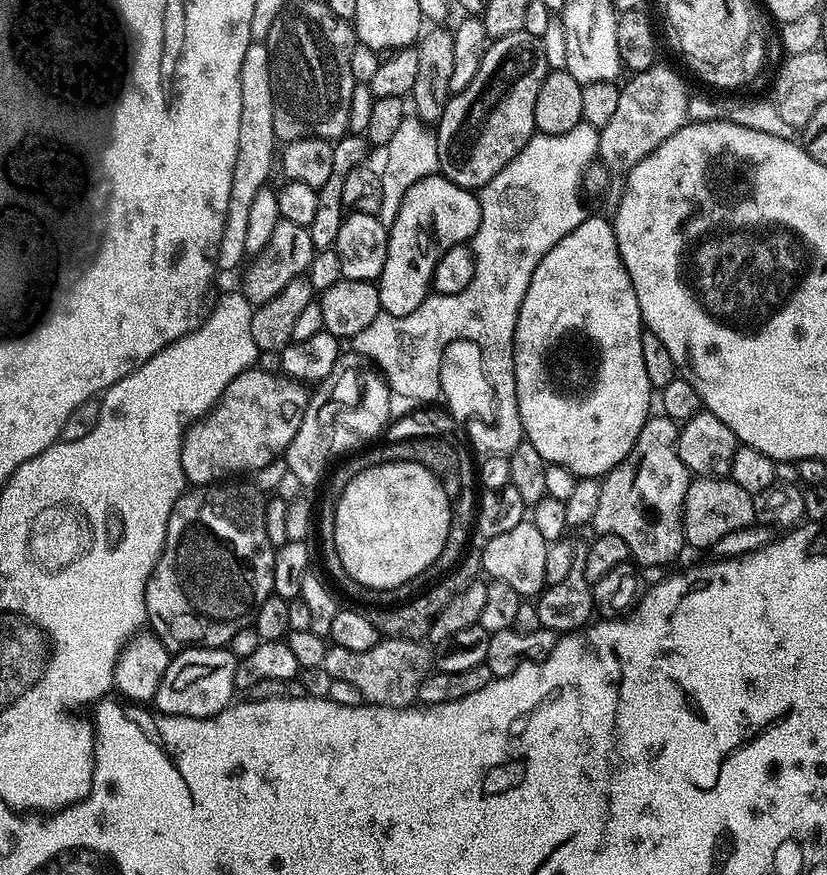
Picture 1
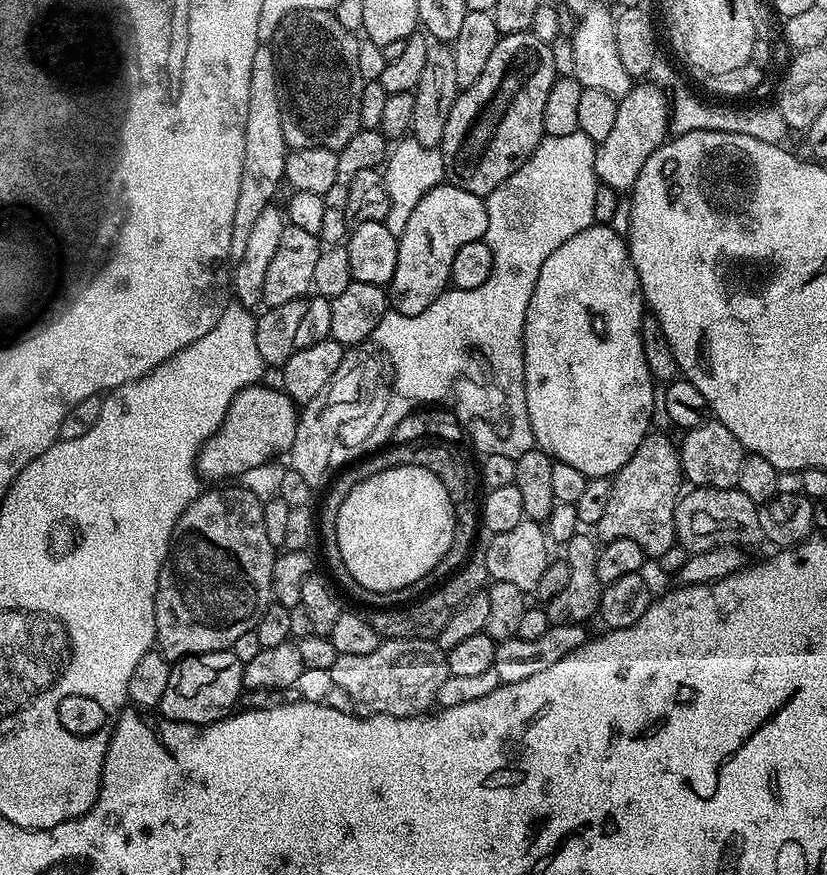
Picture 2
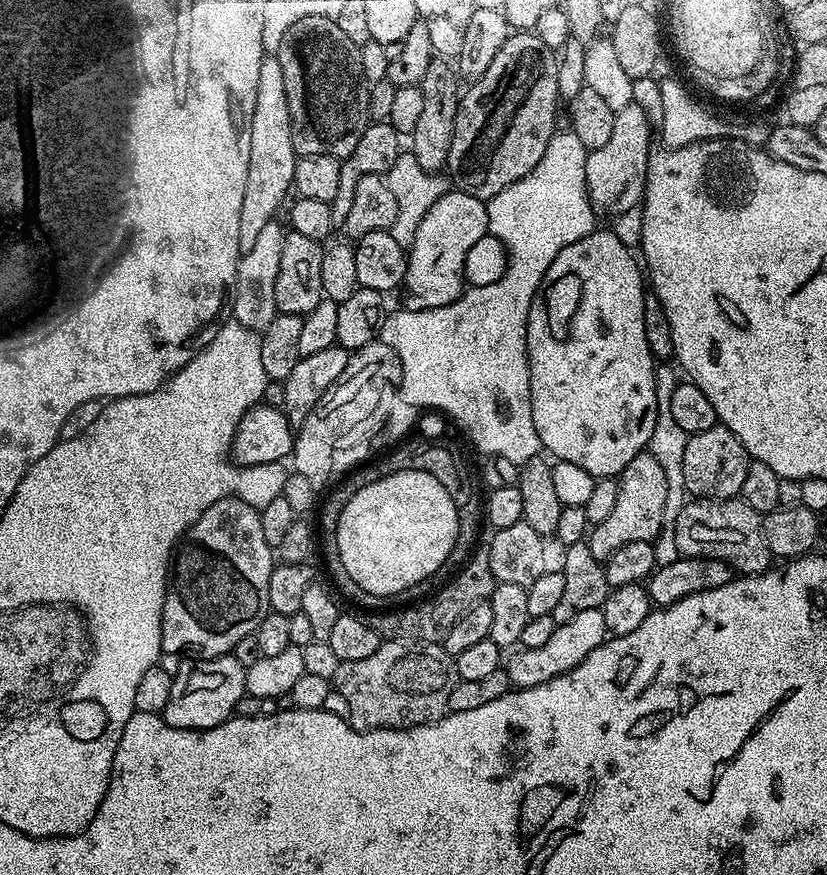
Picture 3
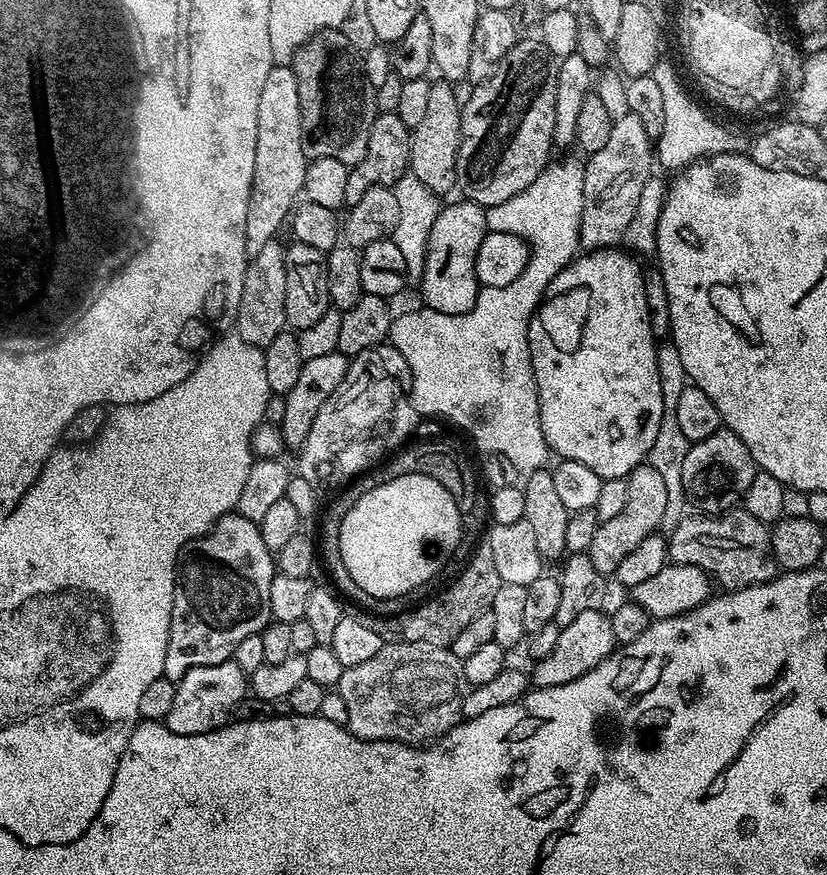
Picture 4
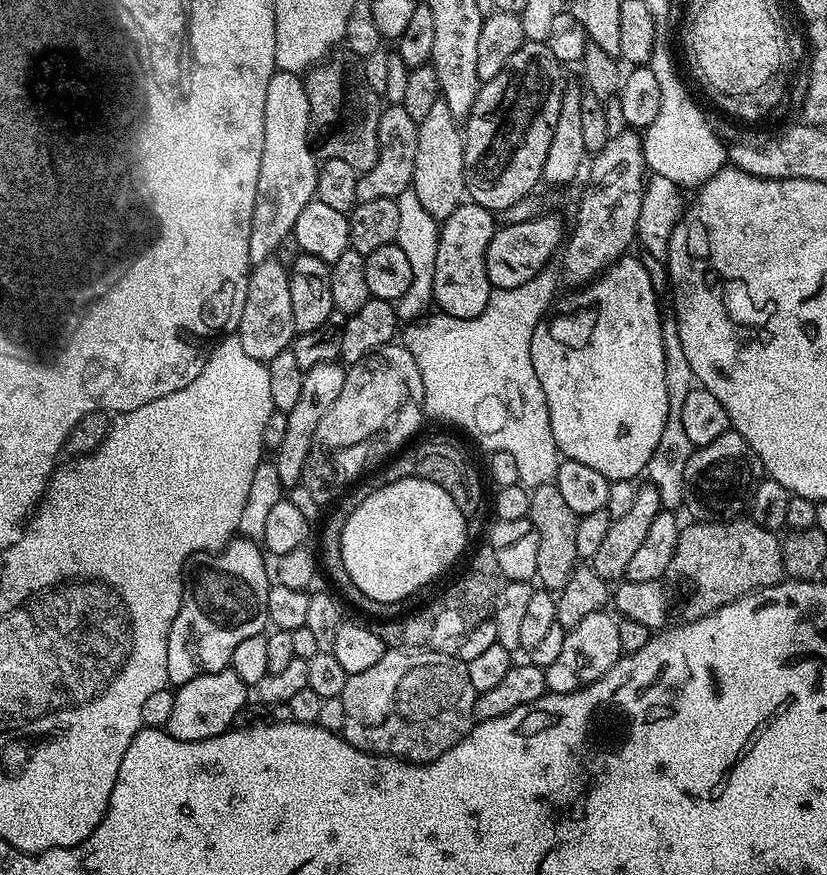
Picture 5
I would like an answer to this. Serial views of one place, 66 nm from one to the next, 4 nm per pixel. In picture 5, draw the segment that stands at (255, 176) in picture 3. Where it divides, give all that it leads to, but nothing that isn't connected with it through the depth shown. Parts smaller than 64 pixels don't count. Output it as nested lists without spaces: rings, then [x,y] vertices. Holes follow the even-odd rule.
[[[276,71],[266,86],[266,118],[262,138],[262,166],[258,166],[258,190],[254,198],[254,218],[250,226],[250,265],[255,266],[277,255],[280,243],[291,237],[298,214],[315,197],[318,182],[318,161],[308,143],[310,98],[306,98],[303,79],[294,72]]]

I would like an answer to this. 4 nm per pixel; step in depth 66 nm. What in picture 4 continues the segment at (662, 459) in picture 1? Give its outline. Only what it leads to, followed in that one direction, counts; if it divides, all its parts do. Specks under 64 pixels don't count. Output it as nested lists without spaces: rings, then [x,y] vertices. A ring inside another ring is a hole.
[[[646,462],[639,464],[626,479],[628,495],[625,508],[616,517],[600,522],[598,534],[594,534],[594,542],[590,542],[587,551],[590,562],[594,562],[598,574],[605,578],[615,577],[618,562],[622,562],[634,546],[640,545],[642,538],[657,535],[662,514],[666,514],[666,481],[660,477],[658,470],[654,470],[654,466]]]

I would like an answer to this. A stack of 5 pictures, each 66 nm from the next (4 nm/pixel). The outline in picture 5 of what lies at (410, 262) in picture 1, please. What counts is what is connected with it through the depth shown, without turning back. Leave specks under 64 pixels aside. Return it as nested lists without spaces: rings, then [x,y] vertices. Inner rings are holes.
[[[459,204],[440,224],[438,259],[434,262],[434,286],[432,298],[435,307],[445,316],[454,318],[478,318],[486,310],[493,292],[492,283],[486,274],[486,248],[498,227],[493,213],[480,204]]]

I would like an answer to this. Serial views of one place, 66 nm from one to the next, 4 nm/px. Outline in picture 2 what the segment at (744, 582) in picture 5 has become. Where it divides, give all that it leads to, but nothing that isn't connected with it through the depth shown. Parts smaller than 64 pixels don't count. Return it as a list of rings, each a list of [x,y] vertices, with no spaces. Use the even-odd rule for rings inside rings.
[[[693,487],[688,491],[685,491],[676,501],[676,513],[674,514],[676,538],[683,551],[691,554],[728,545],[747,546],[746,544],[752,544],[755,540],[761,539],[760,527],[758,526],[758,505],[750,498],[746,498],[746,494],[742,494],[739,488]]]

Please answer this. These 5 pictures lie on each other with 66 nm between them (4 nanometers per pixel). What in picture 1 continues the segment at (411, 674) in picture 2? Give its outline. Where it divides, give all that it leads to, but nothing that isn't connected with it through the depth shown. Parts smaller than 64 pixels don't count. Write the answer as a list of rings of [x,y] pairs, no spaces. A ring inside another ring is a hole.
[[[381,638],[377,644],[370,646],[370,650],[346,650],[332,646],[324,659],[324,669],[332,680],[350,682],[350,686],[358,690],[361,701],[377,704],[380,708],[407,708],[415,705],[420,687],[433,668],[433,649],[419,640]]]

